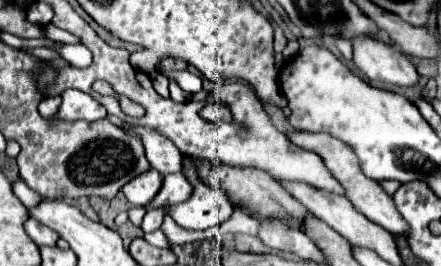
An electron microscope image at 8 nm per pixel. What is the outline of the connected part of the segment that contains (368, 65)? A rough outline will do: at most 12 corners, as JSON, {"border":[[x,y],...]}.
{"border":[[373,38],[353,40],[353,62],[369,80],[413,88],[409,56]]}

